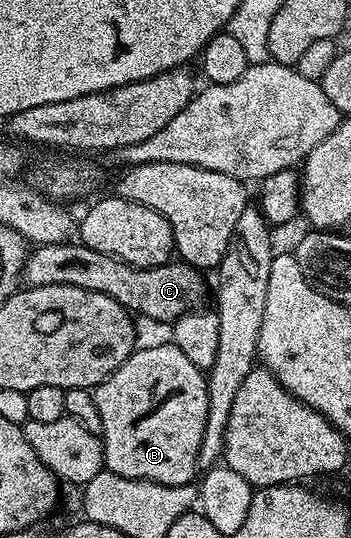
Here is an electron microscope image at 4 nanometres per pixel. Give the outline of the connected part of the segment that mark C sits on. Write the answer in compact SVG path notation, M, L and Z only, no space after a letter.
M77 240L46 246L34 245L28 251L23 271L26 287L67 284L75 288L87 288L91 292L103 292L103 296L111 296L111 300L134 315L142 314L153 322L166 324L172 324L190 310L206 305L205 282L201 278L204 278L202 271L180 260L170 260L163 266L144 270L138 266L129 266L103 252L95 252L95 248L87 248Z

